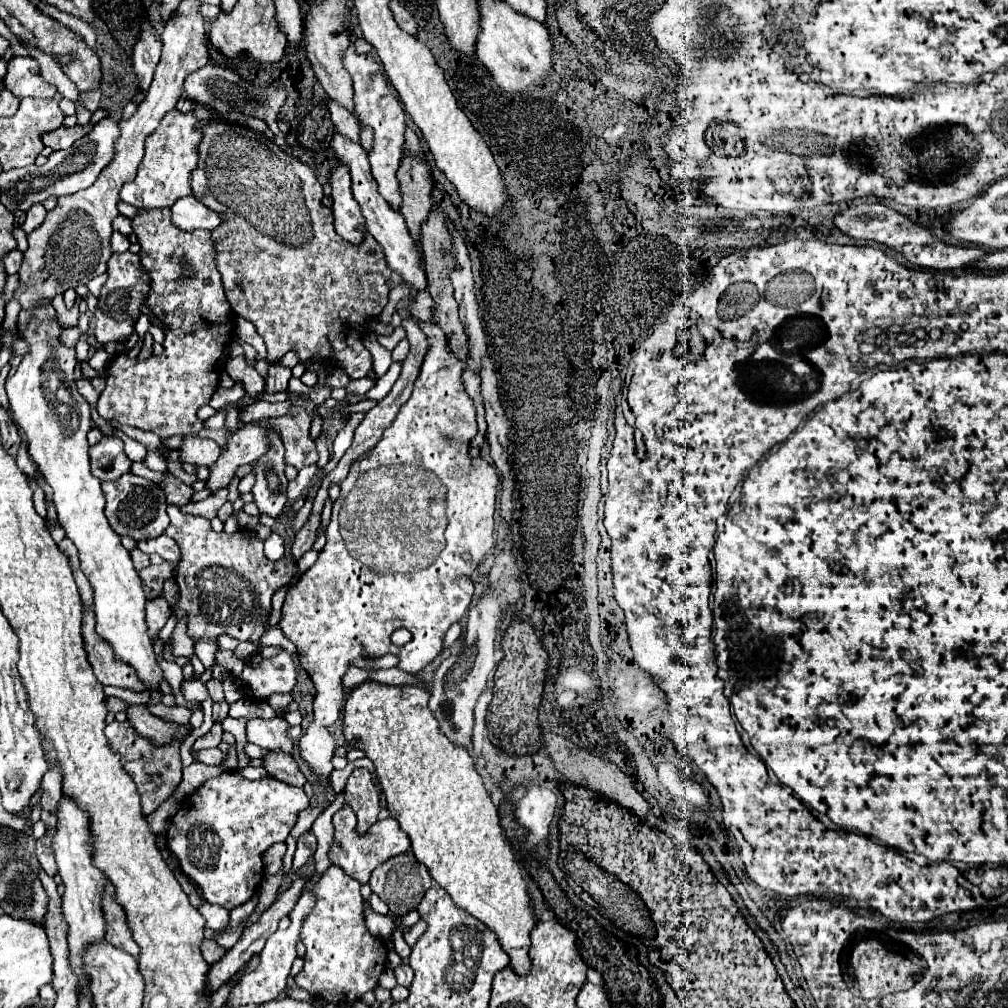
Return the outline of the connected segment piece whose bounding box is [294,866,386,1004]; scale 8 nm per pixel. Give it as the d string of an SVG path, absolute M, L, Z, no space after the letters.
M330 866L314 886L318 904L314 906L314 914L310 914L310 918L302 924L300 940L306 946L306 956L304 968L294 978L302 990L330 1004L354 1002L364 992L376 988L378 978L386 968L386 948L364 928L364 920L358 910L350 914L348 898L344 900L344 894L348 894L344 892L344 878L348 876L342 874L338 866Z

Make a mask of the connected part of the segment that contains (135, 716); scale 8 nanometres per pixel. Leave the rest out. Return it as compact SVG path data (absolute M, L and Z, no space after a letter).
M126 704L126 714L134 730L144 738L150 738L154 746L166 746L174 740L182 744L192 734L190 724L178 724L178 722L152 716L144 704Z

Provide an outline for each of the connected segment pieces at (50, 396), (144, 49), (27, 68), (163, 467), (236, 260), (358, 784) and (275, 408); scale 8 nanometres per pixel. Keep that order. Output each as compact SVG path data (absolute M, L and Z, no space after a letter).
M42 298L42 302L36 308L20 310L18 314L18 336L28 344L28 352L24 354L16 374L6 380L6 392L10 406L14 410L14 420L18 426L26 432L28 442L30 442L30 454L34 462L40 466L42 474L46 476L50 488L54 490L54 502L58 510L58 520L64 526L68 538L76 544L78 554L80 554L80 568L86 574L86 578L94 586L94 608L96 608L96 632L100 638L104 638L112 650L114 658L118 662L130 664L140 682L144 684L146 692L150 694L148 704L160 704L160 684L164 680L164 674L158 666L152 640L148 634L148 624L146 624L146 596L142 590L142 580L132 564L130 552L122 546L120 536L110 528L104 516L104 494L102 494L102 482L92 476L90 472L90 444L86 440L88 430L92 428L92 418L90 418L90 404L88 400L78 392L74 384L74 368L78 364L76 360L76 350L66 348L60 342L62 334L62 324L58 320L58 314L52 306L50 300Z
M146 20L142 24L144 28L144 34L142 38L136 42L134 46L134 54L132 54L132 62L134 62L134 72L138 76L138 82L140 82L140 88L142 92L146 92L150 88L150 82L154 78L154 70L158 66L158 60L160 60L160 48L162 48L162 42L160 38L156 36L154 28L150 26L150 22Z
M14 56L8 62L8 72L4 76L4 86L16 96L16 98L52 98L56 94L56 86L48 84L42 74L40 66L34 58L20 58Z
M148 450L146 466L152 468L152 470L160 470L160 472L166 472L166 470L168 470L168 462L166 462L166 458L162 458L162 456L158 454L158 450Z
M210 122L208 126L202 126L202 140L198 144L198 168L192 172L192 194L200 202L204 202L204 206L208 206L210 210L214 210L222 216L222 224L212 230L212 240L214 240L214 250L216 250L214 252L216 268L222 276L226 298L228 298L232 310L240 318L246 318L248 322L252 322L256 326L256 332L262 336L262 340L268 348L266 360L280 360L286 352L294 350L298 354L300 362L316 358L318 362L328 360L332 366L346 366L348 368L350 366L350 354L354 354L354 342L364 344L366 332L358 324L366 324L368 318L380 316L382 308L388 302L388 292L394 286L398 286L402 280L398 280L398 274L392 274L392 270L386 266L386 260L382 258L382 248L366 230L362 230L364 240L360 244L352 244L352 242L340 238L340 234L336 234L334 222L332 222L332 210L322 202L324 192L322 192L322 184L318 182L314 170L308 164L304 164L302 160L298 160L292 154L290 146L286 150L282 150L276 144L272 132L256 132L256 130L248 130L246 126L238 126L238 124Z
M358 768L350 774L348 784L344 788L346 792L346 802L348 806L356 812L358 818L358 832L366 832L380 814L380 800L378 800L378 790L372 782L372 776L366 768Z
M286 400L286 402L278 402L278 404L272 404L272 402L256 402L252 406L248 406L242 414L240 414L240 420L242 422L250 422L250 420L260 420L260 418L278 418L278 416L286 416L290 414L290 408L294 406L292 400Z

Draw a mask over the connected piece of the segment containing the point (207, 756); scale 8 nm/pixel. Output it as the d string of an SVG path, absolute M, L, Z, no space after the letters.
M210 748L210 750L200 750L198 754L194 754L194 758L202 764L208 764L208 766L218 766L224 762L226 758L226 752L222 752L220 748Z

